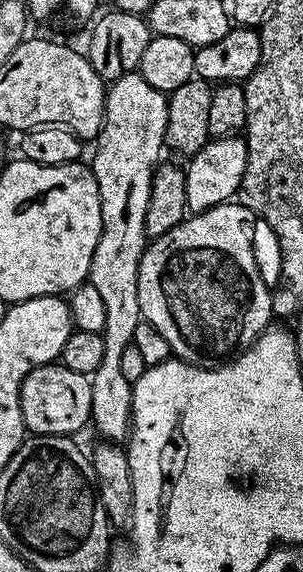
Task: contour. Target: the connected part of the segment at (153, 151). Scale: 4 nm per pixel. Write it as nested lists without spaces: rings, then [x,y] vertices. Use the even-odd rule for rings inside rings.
[[[131,73],[113,80],[106,92],[106,112],[102,118],[102,131],[98,134],[94,147],[94,163],[92,170],[94,180],[98,186],[100,209],[102,210],[102,232],[96,245],[96,253],[92,257],[92,265],[88,281],[96,285],[100,298],[104,301],[104,357],[100,357],[100,369],[96,369],[89,376],[92,389],[92,409],[90,410],[90,423],[92,427],[102,434],[103,440],[114,445],[127,442],[130,434],[130,418],[132,417],[133,386],[124,378],[120,357],[124,349],[134,342],[136,325],[143,322],[138,296],[138,270],[140,257],[146,250],[148,236],[144,229],[144,216],[148,214],[148,197],[152,193],[152,177],[154,168],[160,162],[158,154],[164,151],[166,141],[166,126],[168,125],[167,96],[161,91],[152,89],[148,81],[137,73]]]

